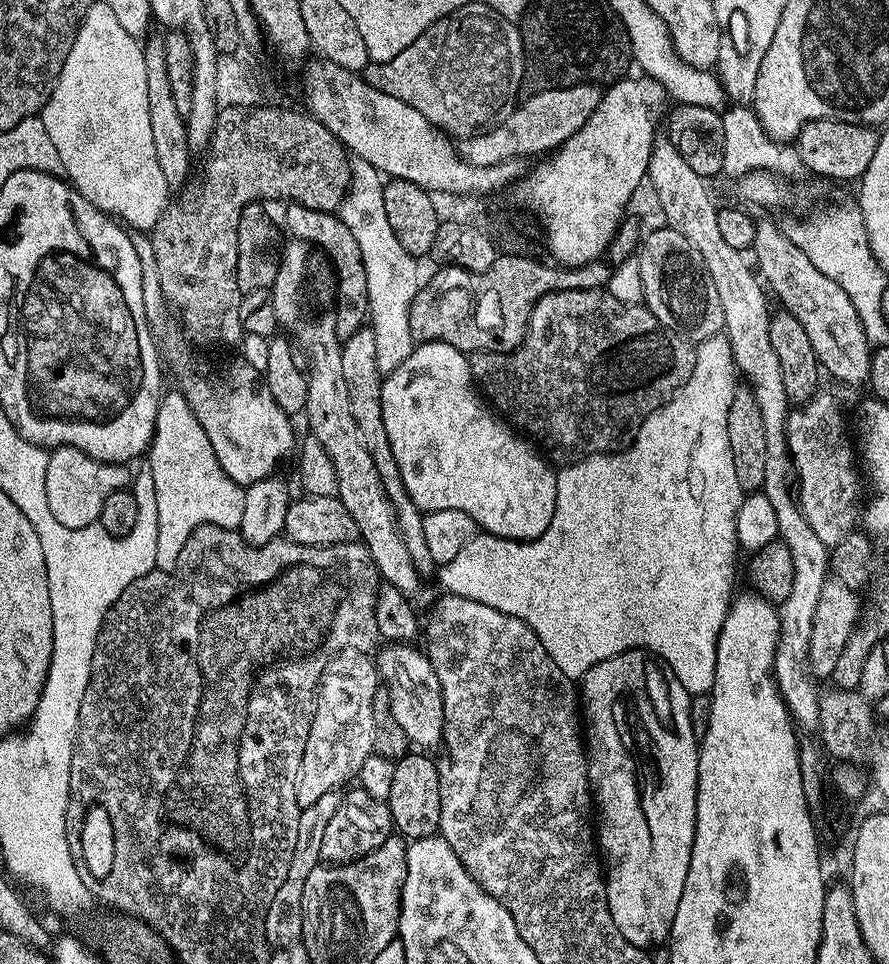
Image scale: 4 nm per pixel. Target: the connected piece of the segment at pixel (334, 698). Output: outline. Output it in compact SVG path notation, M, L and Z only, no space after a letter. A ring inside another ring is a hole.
M345 650L329 659L320 675L320 687L316 693L316 709L312 715L312 725L306 738L306 750L302 754L300 773L296 779L296 800L301 809L308 808L322 794L343 789L348 779L359 773L362 762L373 755L374 742L374 694L378 687L378 673L371 655Z

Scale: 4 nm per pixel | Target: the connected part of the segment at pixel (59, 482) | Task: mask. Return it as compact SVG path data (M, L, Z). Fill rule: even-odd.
M53 448L48 452L46 462L46 502L62 522L62 526L71 528L85 528L88 524L95 524L102 514L102 505L110 494L128 488L129 469L122 464L107 464L87 456L77 448Z

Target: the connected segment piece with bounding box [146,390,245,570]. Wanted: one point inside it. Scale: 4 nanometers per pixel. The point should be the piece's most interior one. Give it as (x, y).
(191, 489)

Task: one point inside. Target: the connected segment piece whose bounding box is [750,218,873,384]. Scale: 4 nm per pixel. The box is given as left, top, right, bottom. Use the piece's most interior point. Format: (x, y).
(830, 320)

